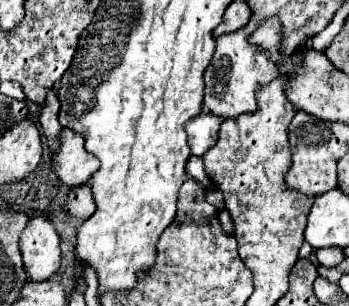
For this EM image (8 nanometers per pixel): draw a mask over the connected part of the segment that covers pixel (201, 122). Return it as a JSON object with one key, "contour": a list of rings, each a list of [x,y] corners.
{"contour":[[[203,112],[201,116],[187,122],[185,130],[189,136],[191,152],[195,156],[203,156],[211,146],[215,146],[217,136],[219,136],[219,122],[221,122],[221,118],[209,114],[209,112]]]}

